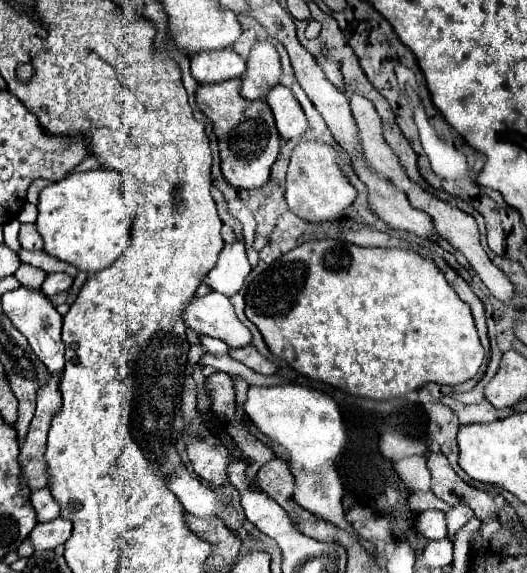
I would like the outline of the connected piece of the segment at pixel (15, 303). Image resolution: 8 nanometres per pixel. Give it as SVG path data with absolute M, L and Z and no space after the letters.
M19 286L17 290L5 292L1 294L1 304L3 304L3 312L7 314L7 318L13 322L13 326L27 338L29 346L33 348L35 356L47 366L47 370L51 374L57 374L59 384L61 373L63 372L63 354L65 354L65 346L61 342L61 326L63 326L63 318L61 314L53 308L51 300L43 296L41 290L37 288L27 288L27 286Z

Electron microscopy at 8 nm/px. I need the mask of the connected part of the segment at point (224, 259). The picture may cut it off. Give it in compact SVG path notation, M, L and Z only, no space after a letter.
M237 238L235 242L229 242L223 246L219 254L219 262L215 264L215 268L209 272L205 280L211 286L211 290L221 292L225 296L233 296L241 290L243 280L247 278L249 272L251 272L251 266L247 262L245 242Z

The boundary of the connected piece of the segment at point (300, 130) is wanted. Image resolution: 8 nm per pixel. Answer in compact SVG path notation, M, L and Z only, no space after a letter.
M277 84L269 94L267 94L267 104L273 110L277 130L283 140L293 140L301 138L307 130L307 120L303 114L301 104L293 96L293 92L287 86Z

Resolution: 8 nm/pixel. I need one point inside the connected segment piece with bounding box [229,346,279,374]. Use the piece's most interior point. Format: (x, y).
(249, 356)

